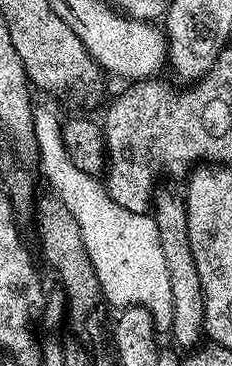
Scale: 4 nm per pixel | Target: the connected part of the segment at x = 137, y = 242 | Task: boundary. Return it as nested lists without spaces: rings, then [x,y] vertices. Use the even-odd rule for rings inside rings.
[[[51,110],[35,111],[35,149],[39,166],[43,169],[45,177],[51,181],[50,189],[58,194],[61,200],[73,212],[77,224],[81,228],[82,239],[85,240],[85,248],[89,252],[89,258],[93,260],[93,268],[97,272],[97,278],[103,289],[103,297],[115,308],[128,306],[143,306],[151,313],[156,324],[162,323],[165,318],[165,256],[161,256],[161,240],[157,232],[157,224],[150,213],[138,214],[129,212],[129,208],[121,208],[109,196],[106,185],[96,175],[81,172],[73,160],[69,160],[69,152],[65,152],[65,144],[61,140],[59,131],[61,118],[58,118]]]

